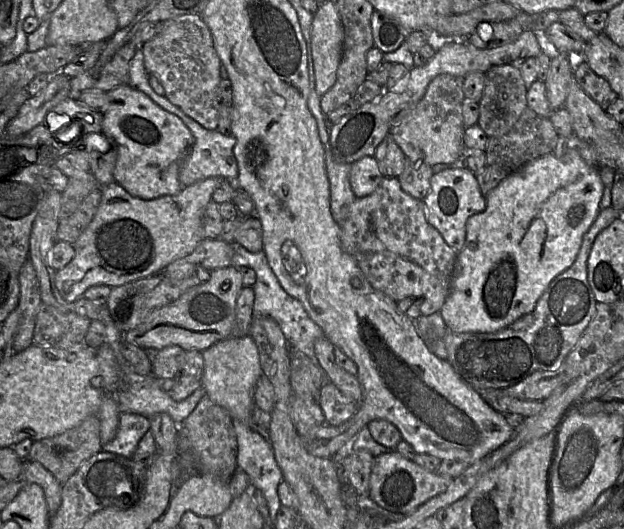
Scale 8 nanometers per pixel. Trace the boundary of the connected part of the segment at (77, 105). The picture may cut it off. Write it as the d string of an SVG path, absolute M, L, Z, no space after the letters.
M67 98L57 104L46 117L45 124L48 125L52 122L52 127L67 128L70 123L75 123L81 128L81 135L86 136L87 133L101 133L102 132L103 113L94 110L77 98Z

